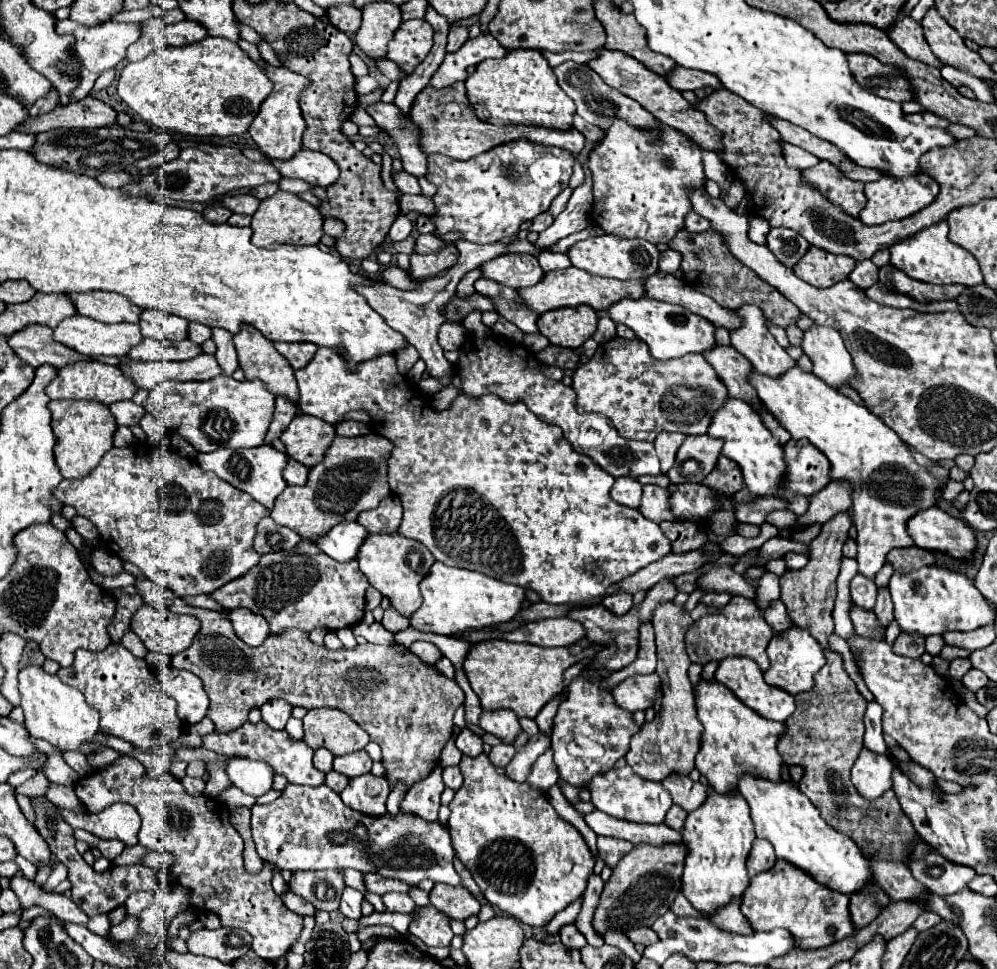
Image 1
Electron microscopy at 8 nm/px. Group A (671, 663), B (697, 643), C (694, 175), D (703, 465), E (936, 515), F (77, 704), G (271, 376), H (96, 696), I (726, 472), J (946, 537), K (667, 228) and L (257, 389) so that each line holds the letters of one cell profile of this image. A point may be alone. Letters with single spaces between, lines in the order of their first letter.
A
B
C K
D
E J
F
G
H
I
L

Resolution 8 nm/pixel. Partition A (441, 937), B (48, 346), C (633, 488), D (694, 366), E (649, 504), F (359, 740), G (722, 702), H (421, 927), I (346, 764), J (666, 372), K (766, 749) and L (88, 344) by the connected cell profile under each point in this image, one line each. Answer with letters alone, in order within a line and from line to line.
A H
B
C
D J
E
F
G K
I
L

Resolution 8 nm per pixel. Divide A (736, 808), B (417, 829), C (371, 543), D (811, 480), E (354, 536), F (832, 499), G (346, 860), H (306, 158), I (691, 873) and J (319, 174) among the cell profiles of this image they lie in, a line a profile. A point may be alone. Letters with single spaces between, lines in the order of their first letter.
A I
B G
C
D
E
F
H J

